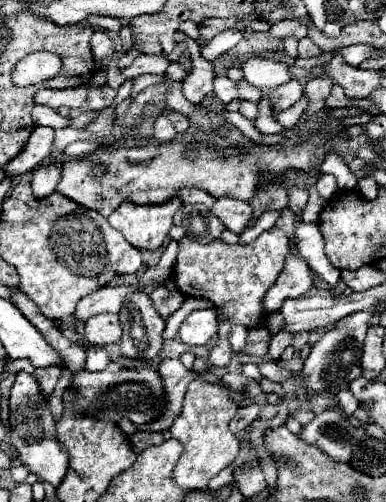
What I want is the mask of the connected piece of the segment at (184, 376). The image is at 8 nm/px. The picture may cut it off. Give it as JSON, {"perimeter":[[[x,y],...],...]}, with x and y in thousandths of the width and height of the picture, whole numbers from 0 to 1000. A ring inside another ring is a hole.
{"perimeter":[[[420,715],[420,723],[415,723],[415,731],[409,731],[409,739],[415,739],[415,751],[420,751],[420,759],[425,759],[425,775],[435,775],[435,823],[425,823],[425,831],[415,831],[415,839],[404,839],[404,847],[383,847],[383,855],[394,855],[394,859],[425,859],[425,855],[435,855],[440,847],[446,847],[446,839],[461,831],[461,819],[472,815],[472,795],[477,795],[477,775],[487,771],[487,763],[521,753],[521,743],[534,737],[534,729],[528,727],[528,735],[505,735],[495,739],[492,735],[477,735],[477,727],[461,719],[461,715]]]}

